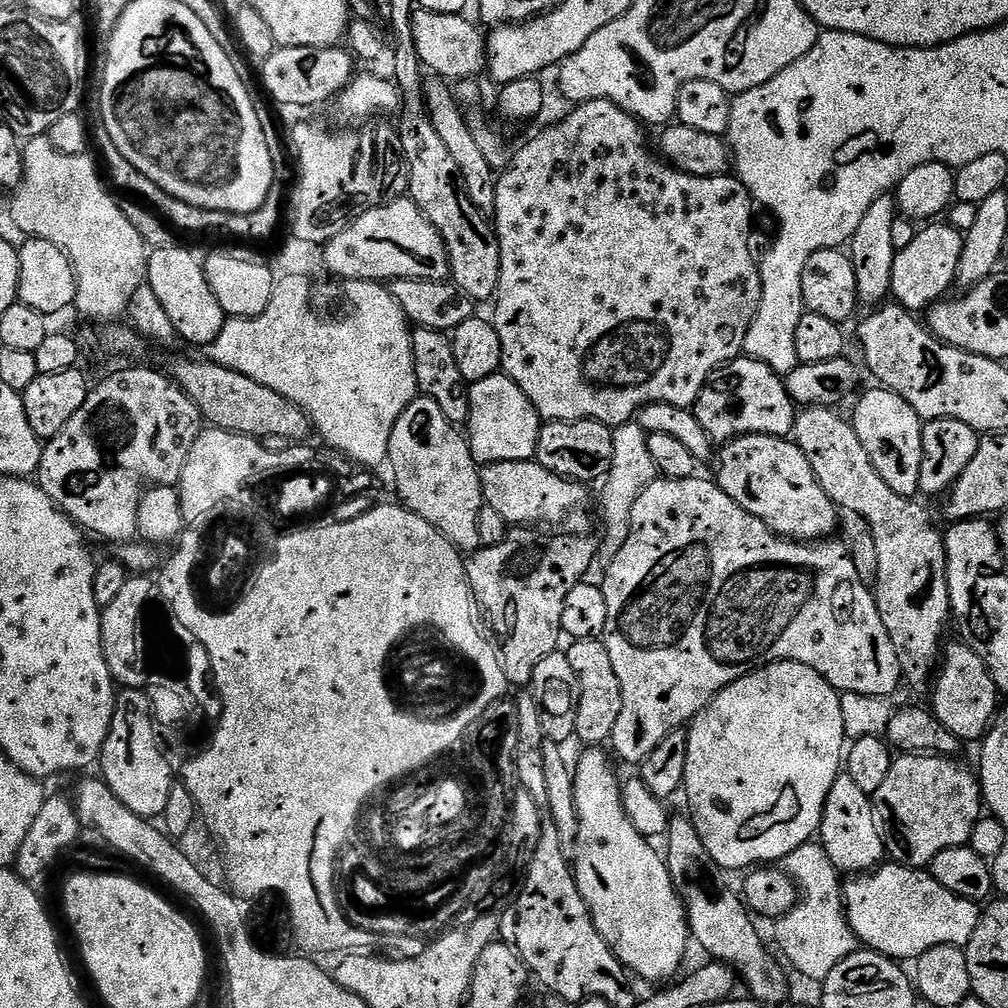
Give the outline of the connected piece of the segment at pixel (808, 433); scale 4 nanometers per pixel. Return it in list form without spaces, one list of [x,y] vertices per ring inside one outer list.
[[[835,407],[809,408],[797,411],[794,443],[806,454],[806,462],[810,462],[810,470],[814,470],[814,478],[826,490],[826,494],[836,503],[837,509],[854,510],[870,526],[874,534],[874,546],[878,546],[878,578],[874,585],[876,605],[882,618],[882,626],[886,626],[886,634],[890,634],[890,642],[894,646],[894,654],[898,654],[900,671],[906,684],[916,692],[927,693],[930,681],[938,668],[942,656],[940,635],[944,632],[944,623],[949,623],[952,607],[950,606],[950,590],[946,582],[946,546],[941,529],[932,525],[928,512],[919,504],[919,499],[894,494],[886,482],[882,482],[882,474],[874,470],[874,462],[870,462],[870,454],[866,454],[862,442],[858,442],[858,434],[851,423],[839,416]]]

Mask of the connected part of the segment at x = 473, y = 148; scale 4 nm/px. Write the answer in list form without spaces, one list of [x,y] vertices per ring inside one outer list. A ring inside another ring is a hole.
[[[432,78],[425,83],[424,94],[428,115],[432,117],[434,122],[434,130],[438,130],[438,138],[442,138],[442,142],[446,142],[446,150],[450,150],[450,154],[454,154],[454,162],[458,162],[458,170],[464,179],[466,194],[470,194],[470,202],[474,202],[474,206],[478,211],[484,213],[485,217],[495,217],[498,174],[490,168],[489,163],[485,161],[485,156],[477,147],[477,143],[474,142],[474,135],[468,129],[465,113],[458,103],[453,89],[445,81]]]

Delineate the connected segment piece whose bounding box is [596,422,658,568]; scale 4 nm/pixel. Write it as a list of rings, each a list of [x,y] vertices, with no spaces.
[[[629,422],[613,431],[614,458],[611,468],[605,477],[606,489],[602,492],[602,510],[604,518],[604,534],[597,545],[597,565],[608,567],[618,556],[622,546],[632,533],[633,506],[638,497],[658,478],[654,460],[650,455],[649,435],[636,422]]]

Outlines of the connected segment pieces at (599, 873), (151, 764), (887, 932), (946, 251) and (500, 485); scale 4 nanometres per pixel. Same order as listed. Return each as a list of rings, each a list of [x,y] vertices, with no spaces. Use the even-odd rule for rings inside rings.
[[[588,746],[583,751],[580,761],[574,764],[574,802],[578,806],[580,827],[574,845],[576,885],[590,910],[598,934],[602,934],[610,950],[629,973],[636,975],[637,972],[644,980],[671,981],[688,952],[690,933],[688,916],[684,913],[684,904],[670,878],[667,859],[661,853],[659,856],[652,845],[655,843],[649,837],[638,834],[638,830],[634,830],[634,822],[626,818],[620,797],[622,784],[619,779],[616,781],[608,765],[609,753],[600,746]]]
[[[120,688],[116,694],[110,734],[106,734],[106,742],[100,751],[99,775],[124,805],[145,818],[163,817],[174,783],[173,765],[168,765],[160,749],[162,740],[156,737],[156,730],[158,721],[153,715],[149,693],[144,688]]]
[[[885,862],[870,872],[856,874],[852,880],[843,885],[844,912],[848,915],[850,926],[854,930],[857,941],[865,949],[880,952],[890,960],[897,962],[915,962],[926,950],[934,950],[934,946],[954,946],[964,948],[970,942],[974,930],[980,921],[981,905],[975,900],[958,898],[958,894],[950,894],[946,886],[938,886],[931,871],[919,868],[908,868],[905,864]]]
[[[932,222],[917,231],[914,242],[894,258],[891,299],[913,314],[923,313],[949,295],[948,287],[956,284],[958,262],[962,258],[962,232],[948,222]],[[929,227],[929,228],[928,228]],[[921,311],[921,312],[920,312]]]
[[[535,459],[483,465],[480,468],[480,481],[485,505],[498,510],[498,514],[502,514],[510,526],[556,524],[566,519],[568,512],[582,507],[588,500],[588,492],[584,489],[587,487],[581,481],[567,480],[554,474],[537,464]]]

